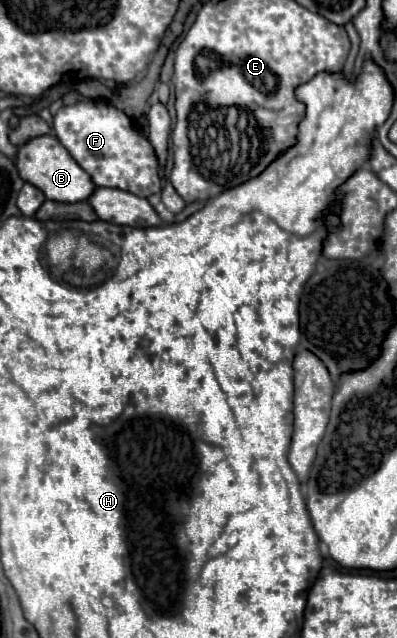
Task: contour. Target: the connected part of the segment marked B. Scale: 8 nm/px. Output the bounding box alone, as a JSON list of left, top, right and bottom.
[17,136,97,204]

